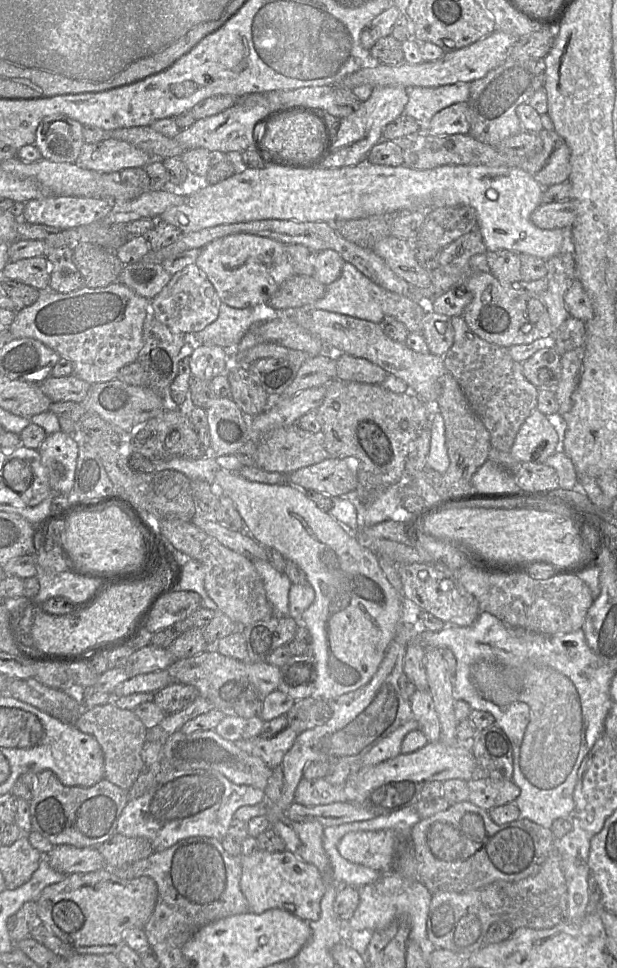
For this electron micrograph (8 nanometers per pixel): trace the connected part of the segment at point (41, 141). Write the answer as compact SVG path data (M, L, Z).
M65 115L46 116L36 128L34 145L44 159L74 163L83 144L82 124Z

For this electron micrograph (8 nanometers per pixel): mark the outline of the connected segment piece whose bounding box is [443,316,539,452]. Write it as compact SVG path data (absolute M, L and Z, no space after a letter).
M462 316L451 317L451 322L454 342L443 357L447 372L455 377L471 408L489 431L491 447L509 452L522 424L537 408L539 389L526 379L522 363L511 357L509 348L481 339Z

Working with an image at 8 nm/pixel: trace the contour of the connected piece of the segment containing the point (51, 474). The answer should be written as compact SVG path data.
M63 431L46 436L38 452L52 490L68 495L74 484L78 443Z

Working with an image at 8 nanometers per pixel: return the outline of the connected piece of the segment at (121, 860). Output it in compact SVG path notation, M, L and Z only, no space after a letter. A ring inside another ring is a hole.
M116 833L98 846L106 867L114 869L147 858L154 850L151 843L141 837L127 837Z

